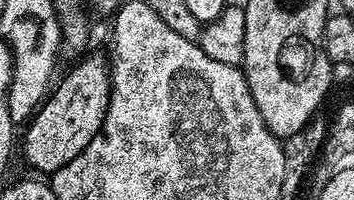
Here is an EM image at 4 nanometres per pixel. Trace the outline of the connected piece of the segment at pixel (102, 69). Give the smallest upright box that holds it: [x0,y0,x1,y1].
[24,56,112,174]

